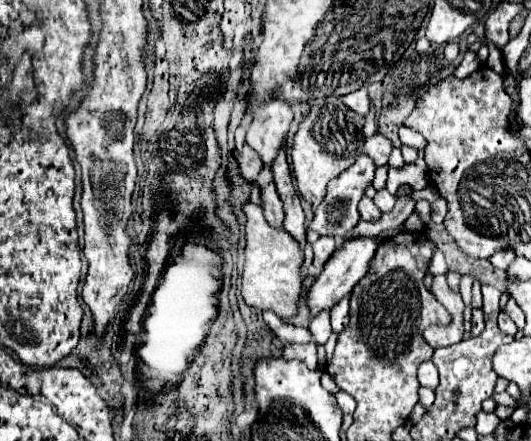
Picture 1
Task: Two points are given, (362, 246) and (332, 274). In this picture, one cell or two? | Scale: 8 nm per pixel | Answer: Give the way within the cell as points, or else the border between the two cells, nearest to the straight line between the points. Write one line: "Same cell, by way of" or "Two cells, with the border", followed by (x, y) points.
Same cell, by way of (344, 256)

